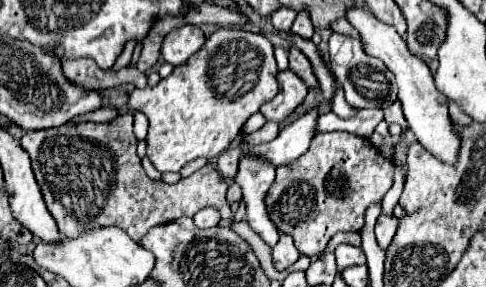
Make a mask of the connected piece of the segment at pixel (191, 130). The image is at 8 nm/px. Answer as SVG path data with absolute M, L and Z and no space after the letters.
M233 26L215 30L199 52L155 88L135 88L127 106L149 118L147 156L153 166L159 172L179 172L195 158L213 158L227 150L247 118L279 92L277 72L273 44L263 34Z

